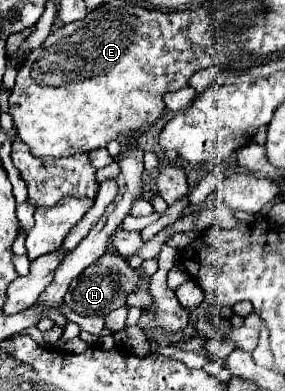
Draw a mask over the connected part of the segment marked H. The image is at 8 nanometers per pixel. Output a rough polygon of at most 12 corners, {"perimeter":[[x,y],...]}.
{"perimeter":[[114,250],[74,278],[64,304],[80,316],[126,306],[142,272]]}

